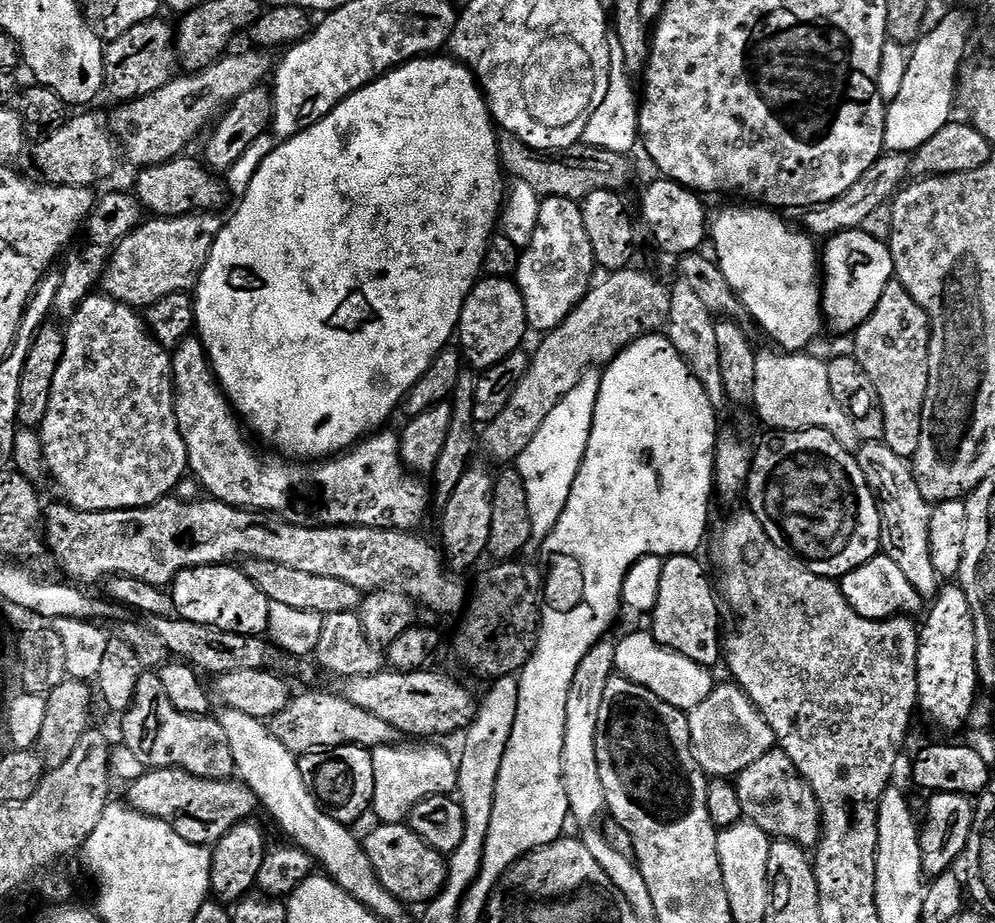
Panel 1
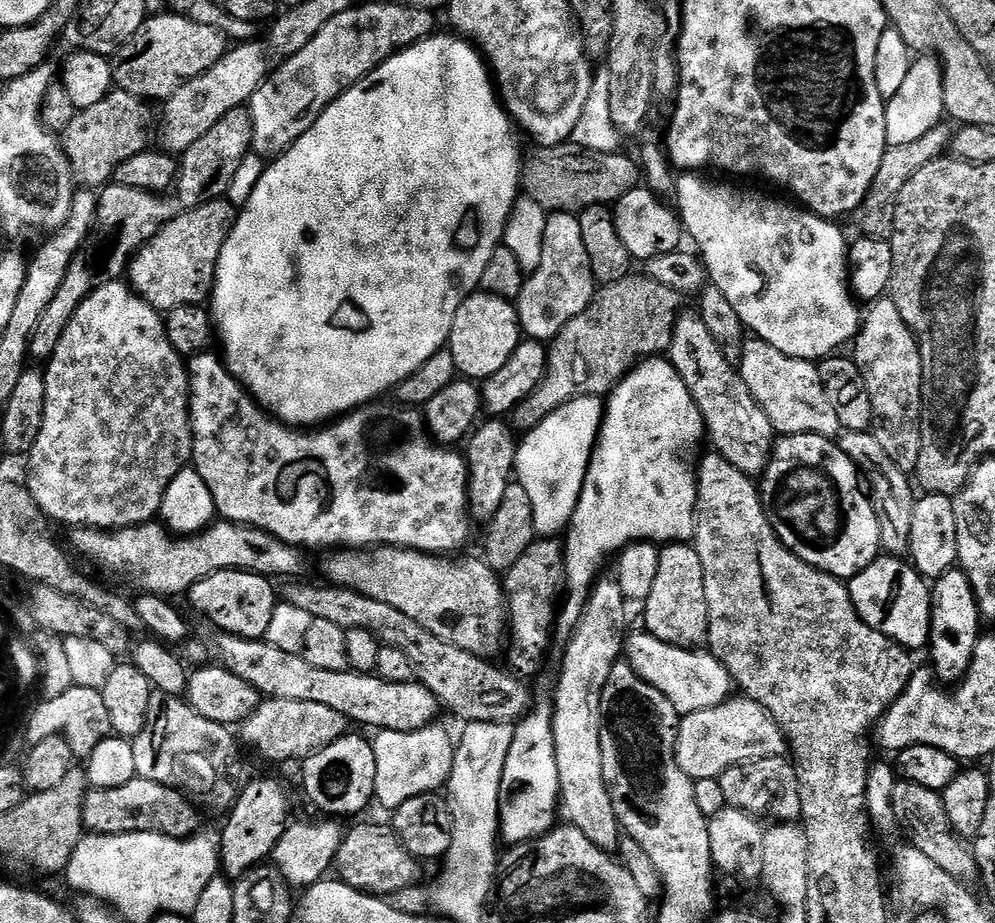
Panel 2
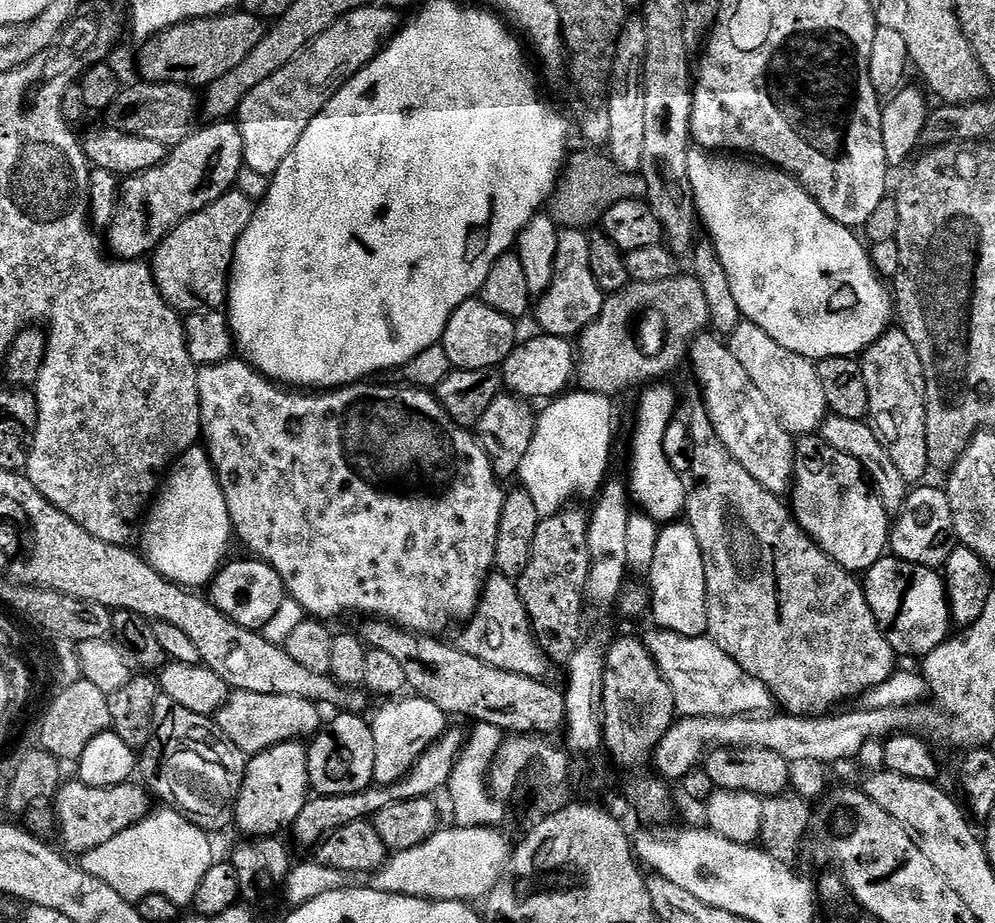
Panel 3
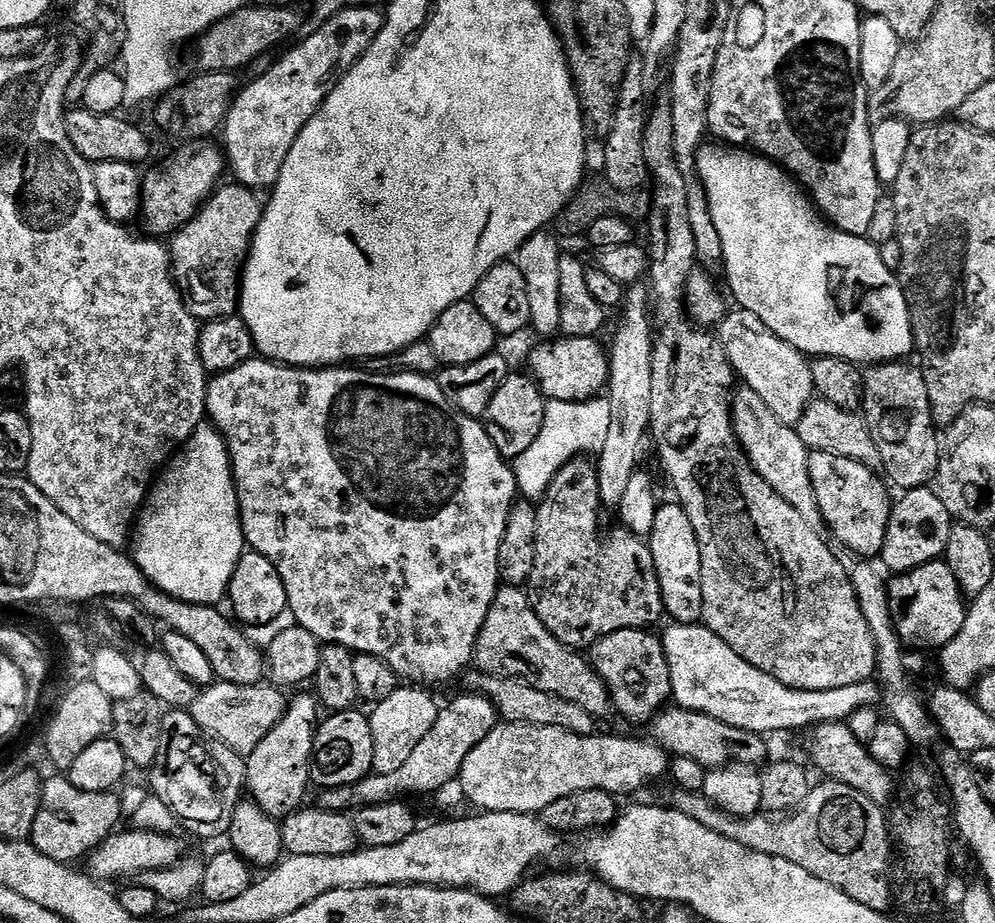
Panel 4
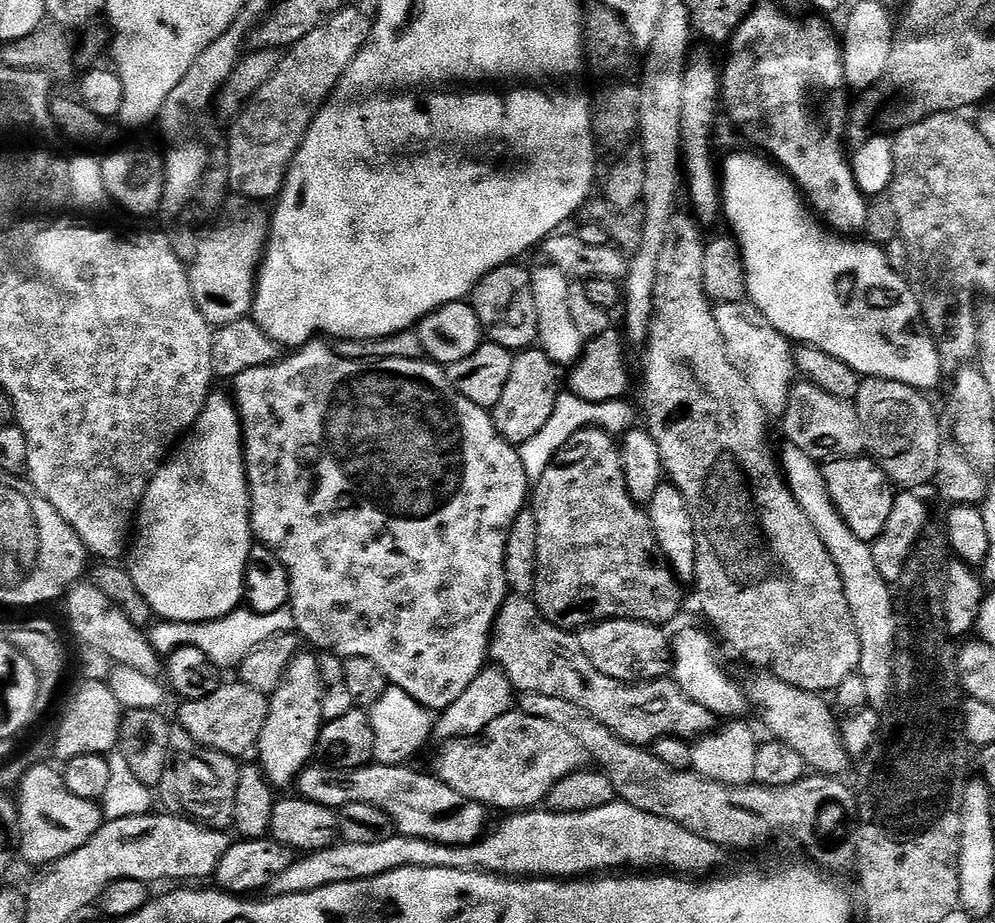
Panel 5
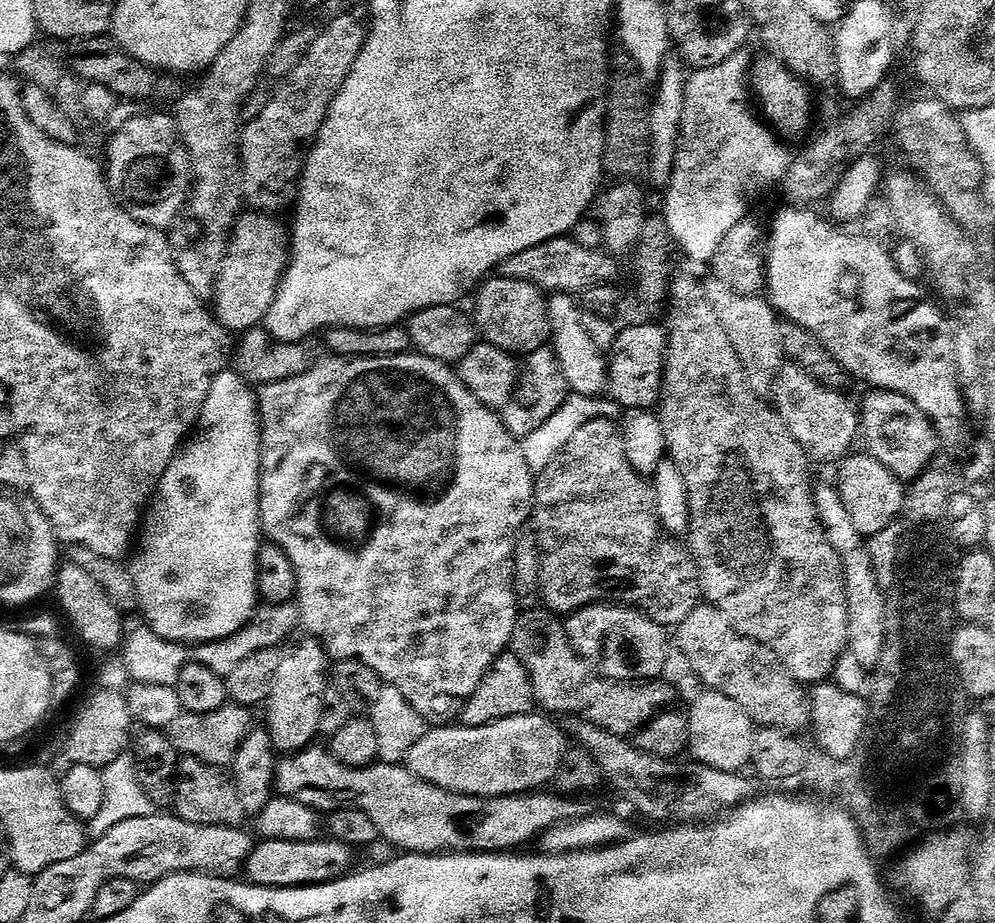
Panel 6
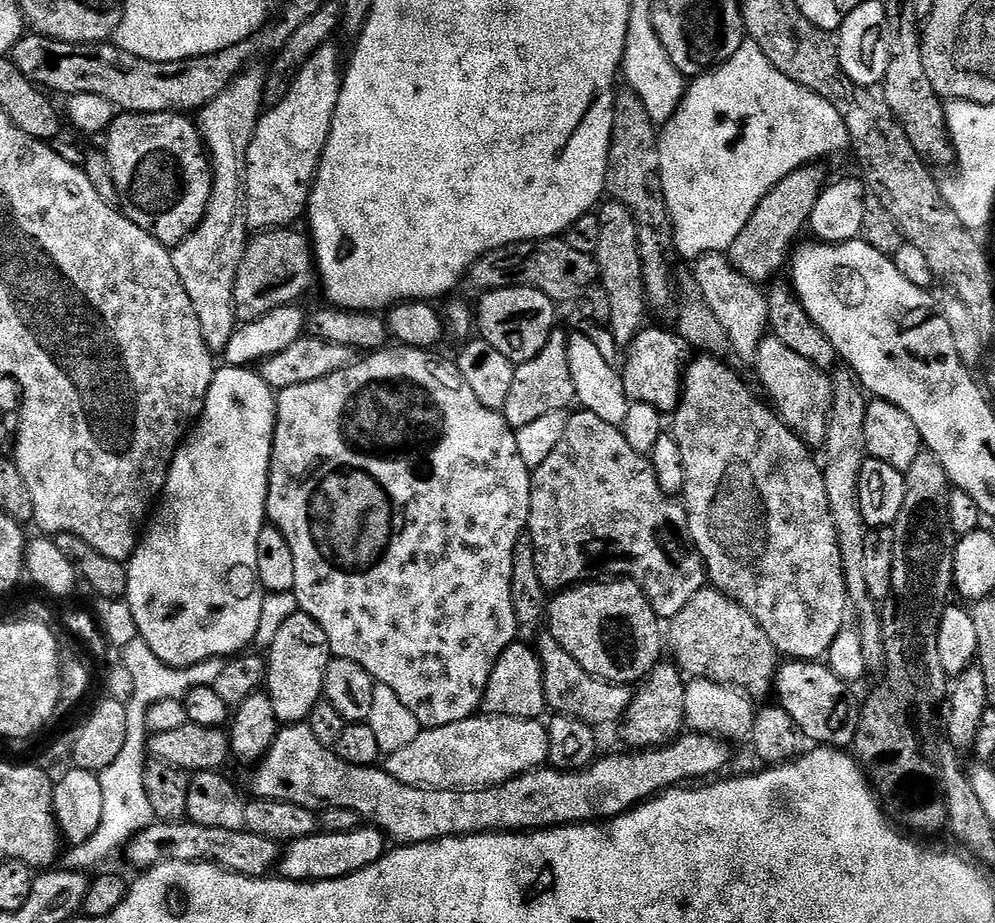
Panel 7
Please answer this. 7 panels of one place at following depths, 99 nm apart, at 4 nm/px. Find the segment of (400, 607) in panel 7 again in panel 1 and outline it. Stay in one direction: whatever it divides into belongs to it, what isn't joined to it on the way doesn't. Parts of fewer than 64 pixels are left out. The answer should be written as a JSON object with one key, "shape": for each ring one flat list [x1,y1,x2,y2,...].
{"shape":[[193,334,185,338,177,348,171,349,172,358,172,388,176,391,176,417,178,418,178,430,182,430,182,442,186,442,186,454,188,455,188,472,194,477,197,484,211,499,221,500,235,508,250,508,257,512,271,512,273,516,280,517,281,520,306,526,307,528,333,528,334,526,358,526,359,528,396,528,399,532,410,532,419,529,419,524,423,522,424,515,428,512,428,496,430,500,430,488,427,483,423,484,423,479,417,478,413,473,405,468,400,457,400,437,394,431,380,430,375,434,369,434,360,441,353,444,346,452,339,453,331,458,325,458,319,462,301,462,295,458,288,459,280,454,263,456,258,449,252,445,253,437,246,431,245,425,239,416,236,415,235,408,228,402,228,397,220,389,220,382,216,378,216,371,212,368,212,363,208,360,208,351,204,348,204,343,199,335]]}

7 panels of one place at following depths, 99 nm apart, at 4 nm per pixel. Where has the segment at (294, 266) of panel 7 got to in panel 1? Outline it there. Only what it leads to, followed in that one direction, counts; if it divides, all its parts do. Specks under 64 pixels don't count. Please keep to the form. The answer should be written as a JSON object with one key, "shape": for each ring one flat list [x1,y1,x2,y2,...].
{"shape":[[214,212,191,216,148,218,123,240,104,267,103,295,137,310,147,310,166,294,191,293,212,252,222,227,221,217]]}

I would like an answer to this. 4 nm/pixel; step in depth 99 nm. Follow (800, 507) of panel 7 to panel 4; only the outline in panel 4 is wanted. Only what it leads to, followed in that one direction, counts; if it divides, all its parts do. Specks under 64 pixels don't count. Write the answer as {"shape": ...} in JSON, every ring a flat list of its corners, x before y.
{"shape":[[664,102,651,109,648,113,648,125,644,135,644,149,646,150,646,162,648,163,648,175,650,177,650,189,652,188,652,217,648,220,648,228,652,231,652,248,650,247,650,292,654,297,654,328,655,336,652,346,652,373,654,379,651,383,650,418,652,427,650,429,651,443,656,443,656,452,660,455,660,464,676,491,675,499,686,510,686,518,690,518,690,526,694,526,694,534,698,534,698,550,702,550,702,602,704,603,703,623,730,650,734,650,750,666,758,666,770,678,778,678,786,686,794,690,838,690,838,686,854,686,858,682,866,682,877,675,876,671,876,643,870,634,870,626,866,626,866,618,858,606,858,598,854,594,854,586,842,566,838,562,833,547,828,546,829,541,821,533,812,529,810,522,805,522,798,510,786,502,774,490,770,490,766,478,754,470,754,466,748,460,747,454,736,437,736,431,732,429,732,398,734,389,738,384,738,377,732,371,730,362,726,358,724,348,719,339,711,331,697,328,692,323,686,307,686,293,688,291,688,279,690,274,698,266,696,263,696,251,694,250,694,234,690,227,690,206,688,205,689,177,681,172,676,155,674,154,674,114,671,103]]}

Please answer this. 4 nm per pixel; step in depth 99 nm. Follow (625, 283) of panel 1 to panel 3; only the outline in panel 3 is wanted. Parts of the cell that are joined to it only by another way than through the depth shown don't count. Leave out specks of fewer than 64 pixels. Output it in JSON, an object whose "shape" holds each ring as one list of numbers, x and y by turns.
{"shape":[[676,274,672,279,662,282,630,282,622,291,611,293,605,299,597,320,586,326,579,334,575,383,583,391,616,398,623,388,628,388,631,384,644,386,649,382,659,381,667,372,672,372,680,363,685,363,686,346,691,345,692,341,709,327,709,318,710,306,706,306,702,286,698,286,698,282,691,274]]}

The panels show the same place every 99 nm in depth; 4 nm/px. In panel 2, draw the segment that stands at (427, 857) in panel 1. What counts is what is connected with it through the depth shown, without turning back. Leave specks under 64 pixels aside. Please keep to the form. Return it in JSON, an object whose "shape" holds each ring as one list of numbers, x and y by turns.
{"shape":[[391,823,356,824,344,833,334,863,335,875,343,884,370,896,392,898,395,892,404,892,420,876,421,861,411,856,393,830]]}

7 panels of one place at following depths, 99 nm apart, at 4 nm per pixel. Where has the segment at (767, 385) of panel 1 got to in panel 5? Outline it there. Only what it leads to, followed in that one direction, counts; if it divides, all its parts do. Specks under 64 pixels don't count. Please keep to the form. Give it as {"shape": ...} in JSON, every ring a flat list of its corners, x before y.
{"shape":[[739,300,729,304,716,304,714,308,718,330,722,330,722,342,726,342,728,356,736,369,750,382,758,406,768,412,769,417,783,417,792,385,797,383,796,354,793,341,788,340,766,322,763,314,750,302]]}

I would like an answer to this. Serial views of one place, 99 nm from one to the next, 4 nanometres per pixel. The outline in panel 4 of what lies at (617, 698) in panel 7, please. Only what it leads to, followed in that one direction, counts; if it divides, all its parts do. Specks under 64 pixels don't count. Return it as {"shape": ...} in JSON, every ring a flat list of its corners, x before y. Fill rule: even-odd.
{"shape":[[501,586,496,591,490,614,478,634,474,664,487,676,503,676,509,680,521,680,534,690,546,690,546,694,558,694,566,702,582,706,592,716,603,718,613,711,608,685,596,673,587,659,575,648,568,648,546,626,532,608,528,593,520,586],[668,706,657,712,656,719,651,721,651,728,651,739,666,752,673,757,694,758,694,762,698,762,698,766,702,766,705,770,726,768,730,762,760,766,769,759,768,744,764,741,767,739,761,733,726,726,726,722,710,718,710,714,686,710,679,706]]}

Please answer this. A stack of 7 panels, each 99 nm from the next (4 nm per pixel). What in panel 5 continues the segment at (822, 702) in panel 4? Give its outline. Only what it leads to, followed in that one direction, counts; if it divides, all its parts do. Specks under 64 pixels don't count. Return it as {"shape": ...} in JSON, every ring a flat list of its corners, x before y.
{"shape":[[684,628,681,630,680,633,677,634,677,636,674,636,674,639,671,641,672,646,672,671,671,675,674,677,676,684,678,687,683,690,686,695,688,695,690,698,694,698,694,702,698,702,698,706,706,706,706,710,710,710,713,714,715,714,718,718,740,718,743,717,745,714,744,711,749,711,750,708,750,701,748,698,748,695,744,692,743,687,739,683,735,684,734,681,731,680,730,677,727,676,726,673,724,673,724,668,722,665,720,665,720,660,718,657,716,657,716,644,717,641,713,639,711,635,710,637,707,636,706,633,702,632,698,628]]}

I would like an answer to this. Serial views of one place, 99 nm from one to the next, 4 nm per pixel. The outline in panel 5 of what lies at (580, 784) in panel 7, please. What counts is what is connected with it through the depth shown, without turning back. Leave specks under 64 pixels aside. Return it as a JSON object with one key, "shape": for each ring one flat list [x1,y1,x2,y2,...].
{"shape":[[375,762,367,768,355,768,349,772,333,770,328,766,316,767,309,766,300,774,298,789,303,799,337,810,354,802,378,806,378,810,391,818,393,829,401,836,422,838,439,844,474,844,489,827,489,809,450,790,450,786,446,786,439,775,427,776,424,772,415,772,412,766]]}

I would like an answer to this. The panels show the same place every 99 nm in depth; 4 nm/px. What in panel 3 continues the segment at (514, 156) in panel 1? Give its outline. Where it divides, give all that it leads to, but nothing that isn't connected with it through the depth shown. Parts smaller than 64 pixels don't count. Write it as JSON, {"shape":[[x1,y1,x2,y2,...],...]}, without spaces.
{"shape":[[580,152,575,156,576,153,567,161,552,192,552,199,546,205,547,215,551,216,561,229,591,229,603,221,610,206,618,206,618,202,623,200,644,200,647,197,643,175,623,172,611,156,595,156,592,152]]}

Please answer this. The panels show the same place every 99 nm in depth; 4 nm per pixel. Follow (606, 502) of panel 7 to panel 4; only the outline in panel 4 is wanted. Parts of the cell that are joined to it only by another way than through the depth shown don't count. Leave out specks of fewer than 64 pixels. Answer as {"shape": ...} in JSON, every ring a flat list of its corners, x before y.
{"shape":[[577,458,562,468,550,484,536,509,538,538,534,554,534,574,530,574,526,591,532,608,542,618,542,626,568,648,591,649,606,634,631,628,655,629,656,623,665,619,662,586,654,566,654,554,641,537,623,526,616,526,609,536,604,536,600,525,600,487,596,465,591,459]]}

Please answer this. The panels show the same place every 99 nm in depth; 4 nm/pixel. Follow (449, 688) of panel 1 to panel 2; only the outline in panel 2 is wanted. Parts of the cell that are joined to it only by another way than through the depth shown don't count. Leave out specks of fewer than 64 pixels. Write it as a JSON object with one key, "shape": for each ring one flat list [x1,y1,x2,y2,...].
{"shape":[[217,635,214,652,220,655,219,663,230,669,238,678,246,678,259,690,261,697,298,698,298,702,319,702,338,710,353,725,365,724,371,730,398,730,413,732,437,719,442,705,428,687,419,682,390,682,370,672,355,670,318,670,310,666,299,652,278,650,267,639,247,640,241,636]]}

